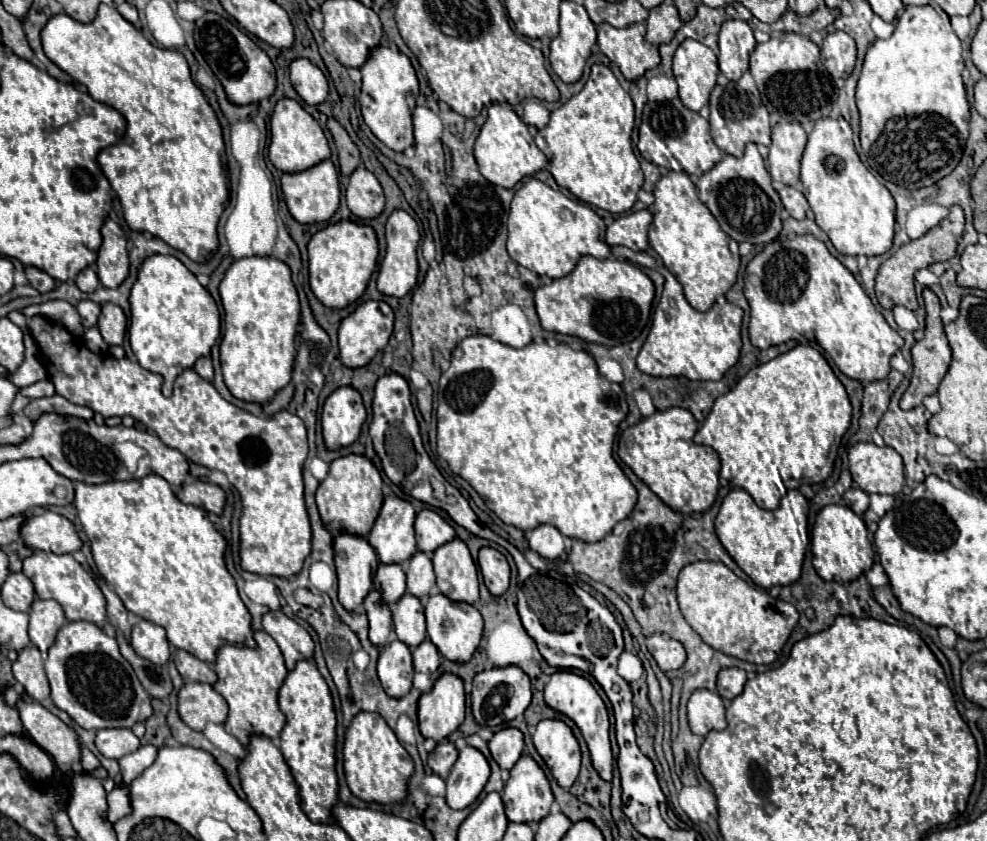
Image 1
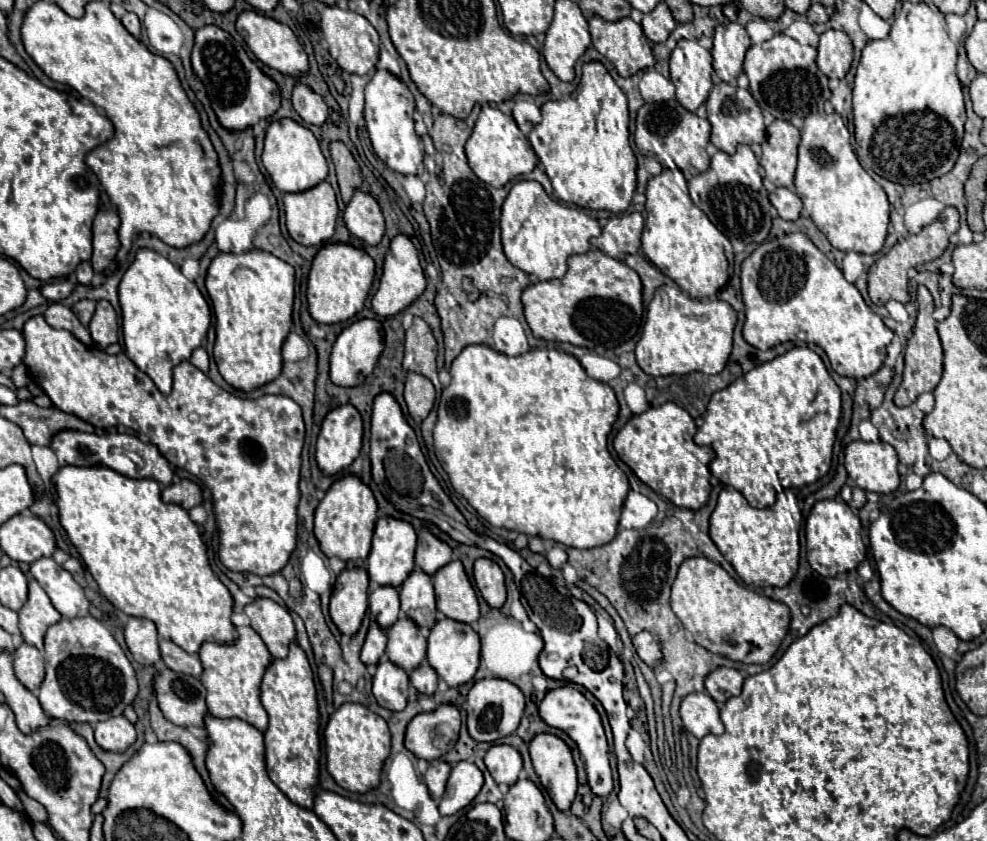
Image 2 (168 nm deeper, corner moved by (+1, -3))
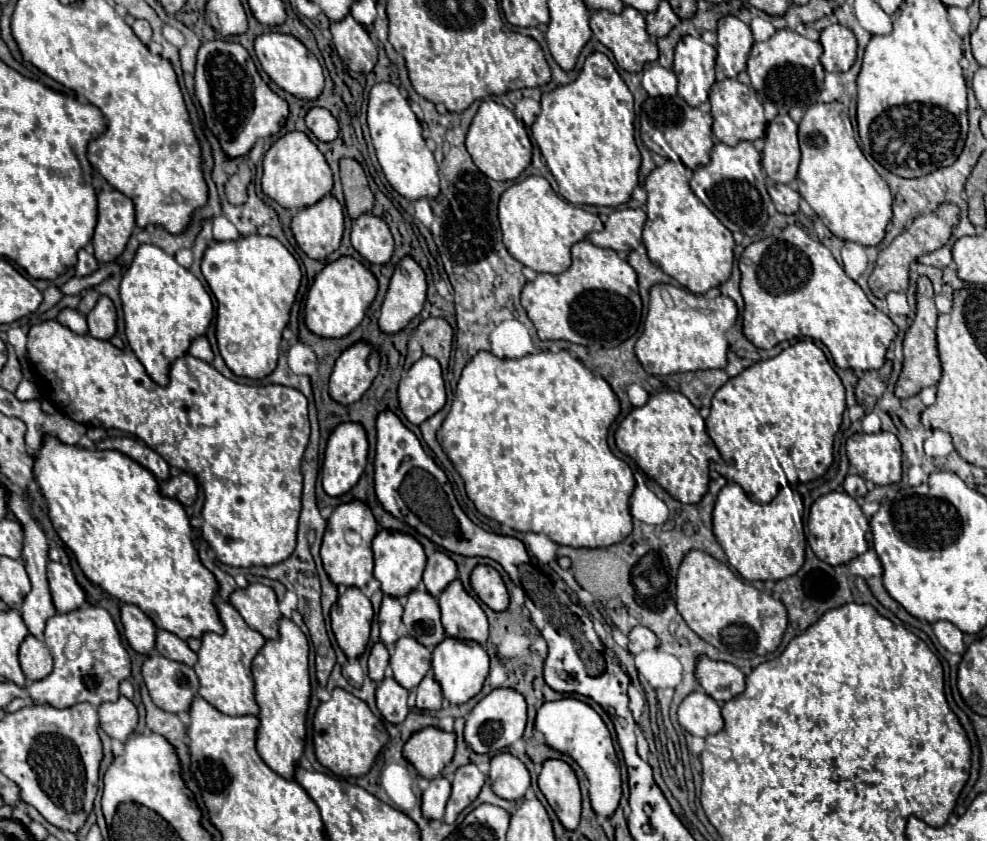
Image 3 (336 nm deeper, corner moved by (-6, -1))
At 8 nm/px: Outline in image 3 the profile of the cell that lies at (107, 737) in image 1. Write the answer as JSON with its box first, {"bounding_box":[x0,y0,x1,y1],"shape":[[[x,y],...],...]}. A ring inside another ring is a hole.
{"bounding_box":[98,694,138,742],"shape":[[[122,694],[118,696],[116,702],[102,702],[98,714],[100,714],[100,728],[110,738],[116,738],[120,742],[126,742],[138,724],[136,706]]]}

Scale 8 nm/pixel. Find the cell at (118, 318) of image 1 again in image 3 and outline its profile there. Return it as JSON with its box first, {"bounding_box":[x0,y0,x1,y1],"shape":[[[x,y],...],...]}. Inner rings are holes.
{"bounding_box":[86,296,116,340],"shape":[[[100,296],[96,306],[86,314],[86,320],[90,320],[90,336],[100,340],[110,340],[116,334],[116,310],[108,296]]]}

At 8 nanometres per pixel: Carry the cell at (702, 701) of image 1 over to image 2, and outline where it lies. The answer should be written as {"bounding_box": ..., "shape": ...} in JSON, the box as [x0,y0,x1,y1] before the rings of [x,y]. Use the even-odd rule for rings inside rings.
{"bounding_box":[681,692,723,738],"shape":[[[705,692],[689,694],[681,702],[681,720],[687,732],[691,732],[695,738],[723,732],[723,722],[719,718],[719,706]]]}

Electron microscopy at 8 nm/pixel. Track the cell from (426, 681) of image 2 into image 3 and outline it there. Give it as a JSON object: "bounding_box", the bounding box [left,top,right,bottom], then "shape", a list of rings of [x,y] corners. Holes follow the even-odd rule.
{"bounding_box":[416,674,442,712],"shape":[[[428,674],[420,684],[418,684],[418,696],[416,696],[416,708],[418,710],[428,710],[436,712],[442,706],[440,698],[440,686],[436,686],[436,680],[432,674]]]}

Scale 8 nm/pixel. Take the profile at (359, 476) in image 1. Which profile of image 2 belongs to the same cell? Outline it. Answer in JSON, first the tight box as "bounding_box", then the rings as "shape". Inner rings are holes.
{"bounding_box":[315,474,377,562],"shape":[[[357,474],[337,478],[315,510],[315,536],[325,556],[339,556],[345,562],[365,560],[371,548],[371,536],[377,520],[377,500],[371,486]]]}

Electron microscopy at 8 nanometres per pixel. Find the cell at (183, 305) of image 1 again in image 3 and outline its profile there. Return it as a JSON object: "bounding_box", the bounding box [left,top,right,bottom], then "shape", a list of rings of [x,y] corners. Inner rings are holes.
{"bounding_box":[120,244,212,384],"shape":[[[140,244],[132,264],[120,282],[120,300],[124,310],[124,332],[132,352],[142,362],[146,374],[158,384],[168,384],[170,364],[188,352],[194,338],[202,336],[212,320],[212,298],[200,280],[182,268],[174,256],[158,246]]]}

